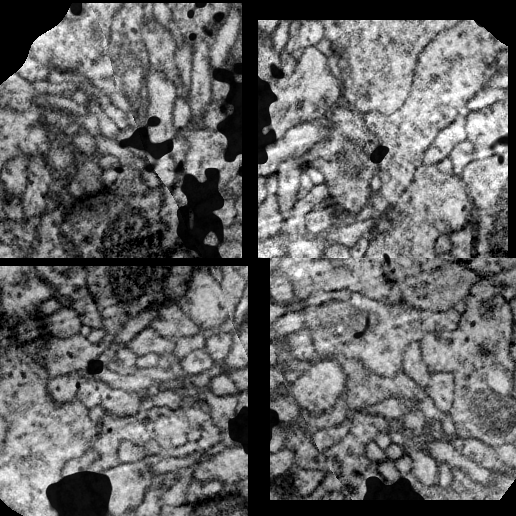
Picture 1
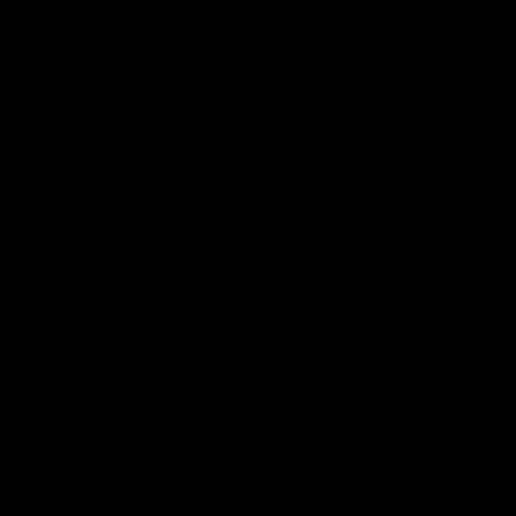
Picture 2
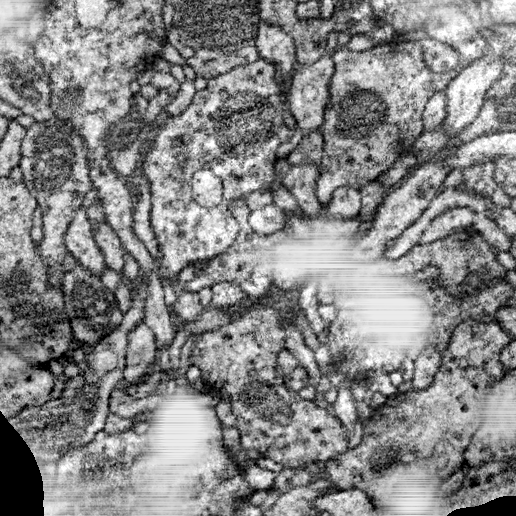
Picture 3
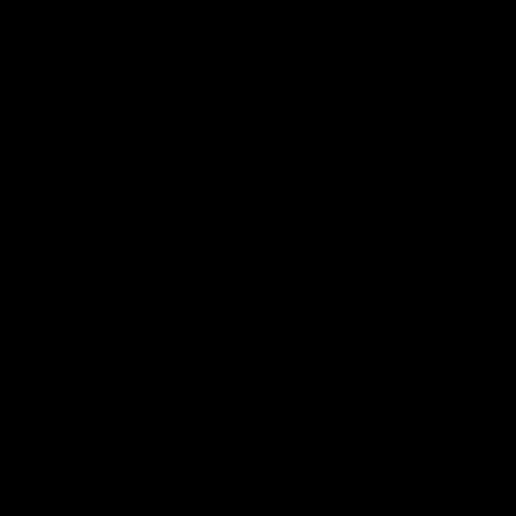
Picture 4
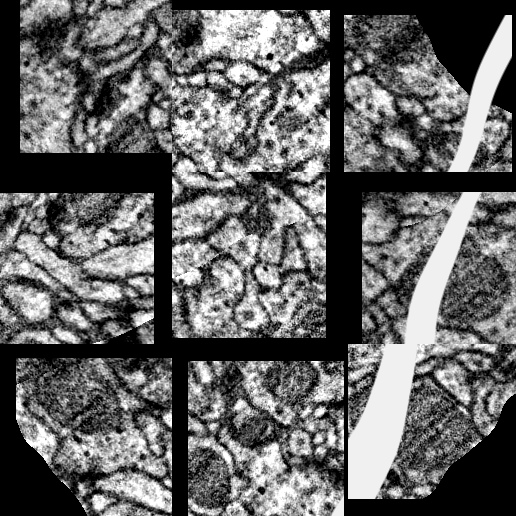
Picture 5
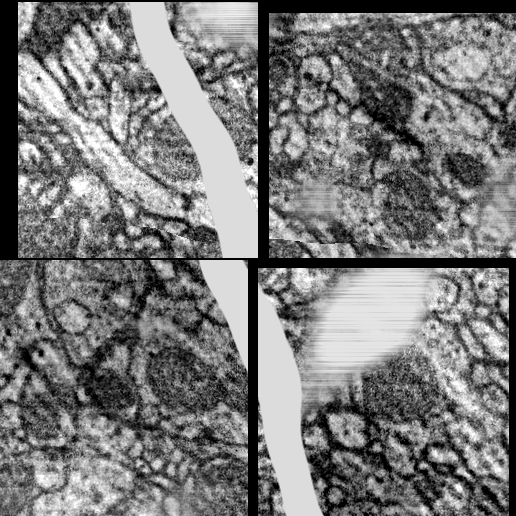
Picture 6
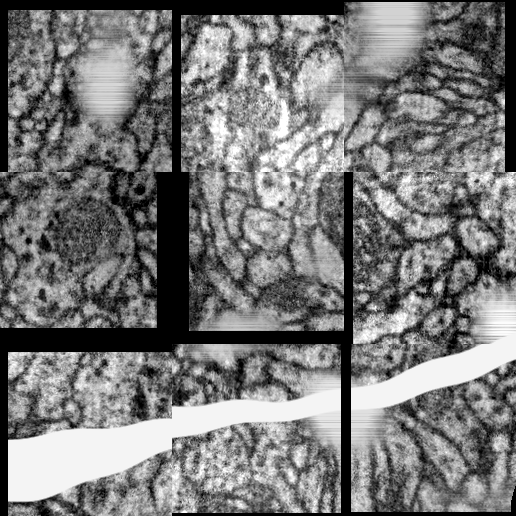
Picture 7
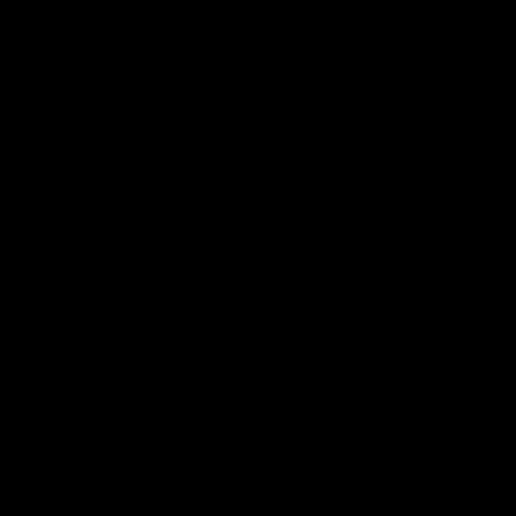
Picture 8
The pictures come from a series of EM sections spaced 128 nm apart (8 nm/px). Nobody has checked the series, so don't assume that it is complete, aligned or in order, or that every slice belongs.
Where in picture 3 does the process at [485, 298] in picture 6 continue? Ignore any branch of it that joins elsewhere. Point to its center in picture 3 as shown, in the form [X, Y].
[491, 232]

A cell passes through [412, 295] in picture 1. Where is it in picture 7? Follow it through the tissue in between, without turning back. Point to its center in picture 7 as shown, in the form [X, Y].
[49, 376]

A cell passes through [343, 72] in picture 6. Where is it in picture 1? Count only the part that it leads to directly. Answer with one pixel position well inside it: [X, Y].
[7, 377]

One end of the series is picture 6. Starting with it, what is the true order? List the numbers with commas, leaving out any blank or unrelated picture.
6, 5, 3, 1, 7

